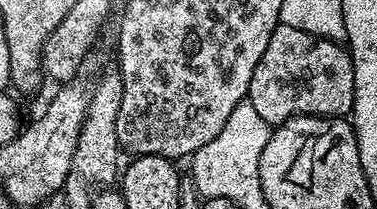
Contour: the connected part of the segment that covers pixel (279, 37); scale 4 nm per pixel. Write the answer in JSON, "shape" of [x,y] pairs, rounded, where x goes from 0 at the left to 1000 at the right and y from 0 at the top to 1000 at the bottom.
{"shape":[[[737,115],[719,153],[719,191],[708,191],[698,268],[687,268],[687,306],[676,306],[655,478],[716,612],[806,545],[830,565],[915,565],[934,550],[942,478],[936,273],[907,206]]]}

